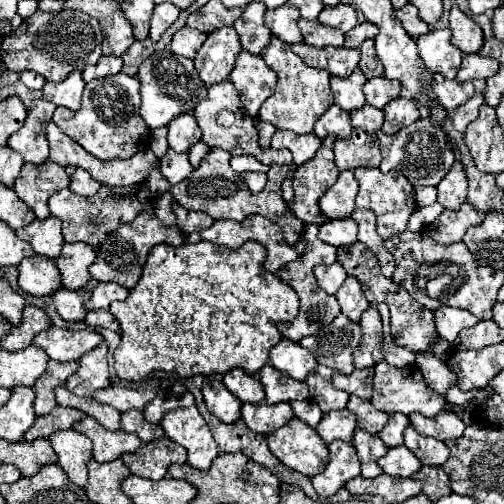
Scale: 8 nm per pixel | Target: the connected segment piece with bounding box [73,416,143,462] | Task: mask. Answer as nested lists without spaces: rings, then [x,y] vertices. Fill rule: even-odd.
[[[85,416],[81,422],[73,426],[73,430],[89,436],[93,440],[93,458],[97,462],[111,462],[121,458],[123,454],[133,454],[143,442],[139,436],[133,436],[123,430],[109,432],[95,418]]]

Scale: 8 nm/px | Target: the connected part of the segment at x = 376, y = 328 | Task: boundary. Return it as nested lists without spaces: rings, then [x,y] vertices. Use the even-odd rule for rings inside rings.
[[[369,306],[361,318],[363,338],[359,348],[355,350],[355,366],[369,368],[381,362],[383,356],[383,332],[381,332],[381,316],[375,306]]]

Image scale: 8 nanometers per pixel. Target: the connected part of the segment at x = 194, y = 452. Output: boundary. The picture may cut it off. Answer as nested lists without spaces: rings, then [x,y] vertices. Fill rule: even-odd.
[[[197,406],[169,412],[165,420],[161,420],[161,428],[169,440],[187,448],[187,462],[193,468],[207,470],[219,454],[217,442],[213,440],[213,434],[209,432],[209,426],[199,414]]]

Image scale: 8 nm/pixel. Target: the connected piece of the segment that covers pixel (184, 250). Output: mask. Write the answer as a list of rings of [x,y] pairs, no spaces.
[[[201,240],[199,244],[183,244],[179,248],[175,246],[169,246],[169,244],[159,244],[159,246],[153,246],[149,256],[147,256],[147,262],[143,266],[143,276],[139,278],[137,286],[133,290],[129,290],[129,298],[123,300],[123,302],[113,302],[111,304],[111,314],[117,318],[119,326],[121,326],[121,342],[113,354],[115,358],[115,372],[121,380],[129,380],[129,382],[139,382],[143,380],[147,374],[155,372],[155,370],[167,370],[167,372],[177,372],[181,378],[191,378],[195,374],[203,374],[203,376],[209,376],[209,374],[225,374],[229,372],[231,368],[243,368],[245,372],[249,374],[255,374],[259,372],[267,360],[269,360],[269,350],[281,340],[281,334],[277,332],[277,324],[279,322],[287,322],[287,320],[293,320],[299,312],[299,298],[297,294],[293,292],[293,288],[289,288],[283,280],[279,280],[277,276],[265,272],[263,268],[263,262],[265,262],[265,246],[263,244],[257,244],[253,240],[245,242],[239,250],[231,250],[231,248],[221,248],[213,242],[205,242]]]

